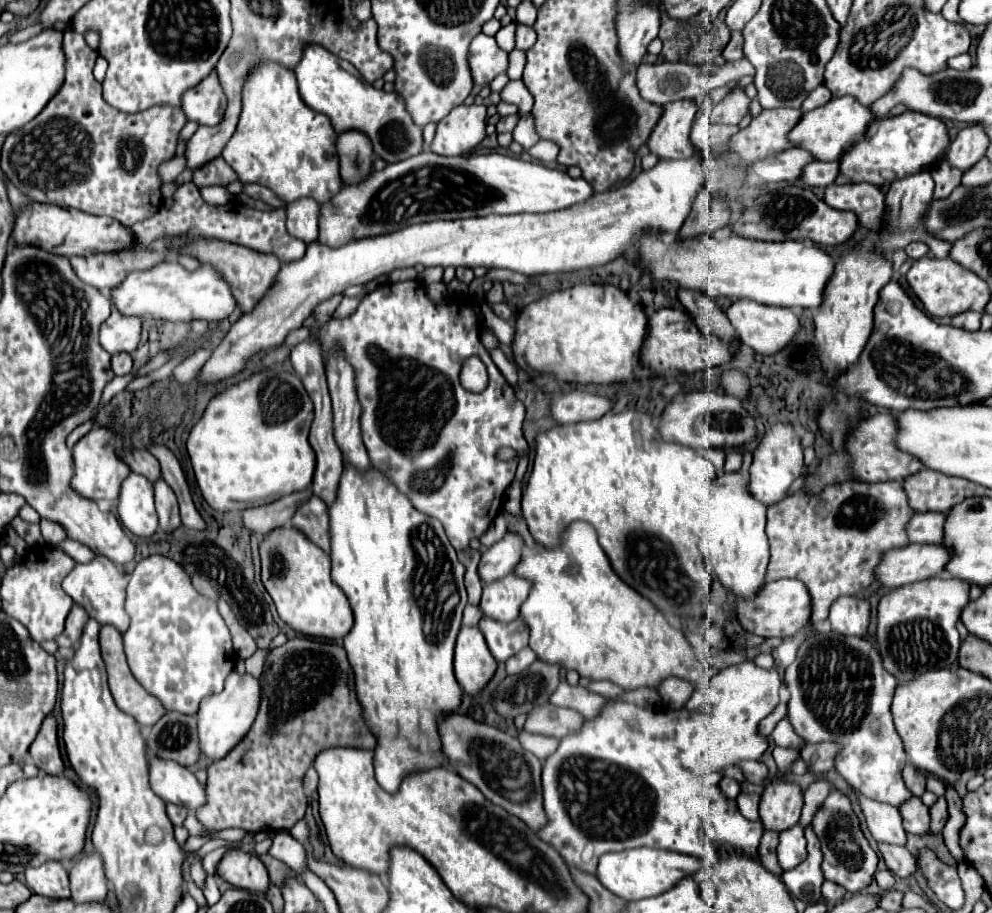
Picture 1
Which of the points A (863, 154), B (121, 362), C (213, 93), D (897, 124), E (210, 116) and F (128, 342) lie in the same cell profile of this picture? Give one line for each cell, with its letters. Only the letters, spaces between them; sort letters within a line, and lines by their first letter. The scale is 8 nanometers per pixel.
A D
B
C E
F

